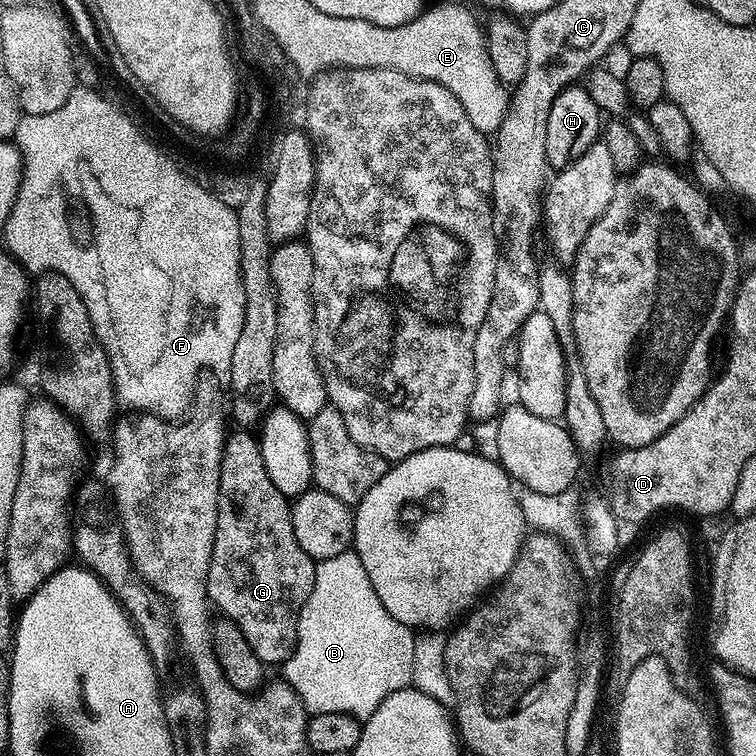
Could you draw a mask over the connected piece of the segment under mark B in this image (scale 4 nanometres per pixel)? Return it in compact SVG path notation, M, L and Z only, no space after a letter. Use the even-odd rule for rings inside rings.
M349 550L342 554L334 554L334 558L326 558L317 563L316 581L310 590L310 598L306 598L306 602L302 606L300 621L296 627L296 649L292 651L290 659L285 660L282 665L282 671L284 671L282 680L283 683L290 685L296 691L298 698L303 702L309 713L344 714L355 718L366 718L370 714L374 714L374 710L390 694L411 685L416 639L412 628L394 618L390 614L390 610L386 610L386 606L382 606L382 598L378 598L378 594L374 594L374 586L370 586L370 574L366 574L366 566L362 566L362 558L358 558L356 551Z

